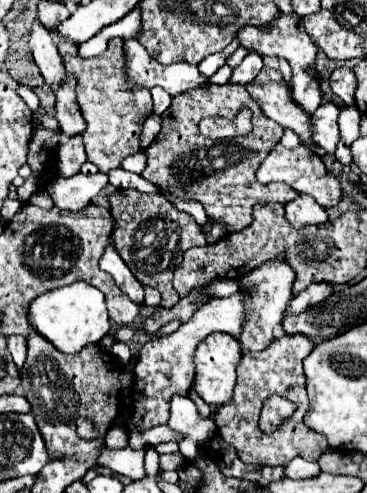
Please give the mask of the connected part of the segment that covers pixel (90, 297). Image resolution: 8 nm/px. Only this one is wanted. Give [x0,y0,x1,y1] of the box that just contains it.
[27,282,111,354]

